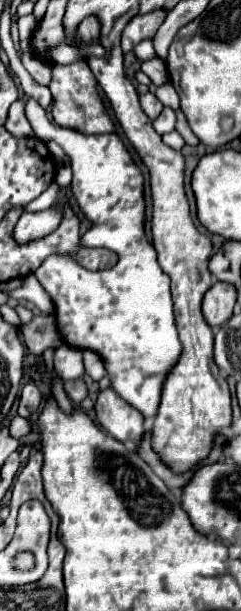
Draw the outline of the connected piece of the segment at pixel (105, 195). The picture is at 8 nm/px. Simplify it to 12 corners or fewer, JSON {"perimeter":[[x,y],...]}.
{"perimeter":[[53,125],[91,221],[89,271],[51,255],[35,277],[67,347],[151,417],[183,347],[169,277],[145,237],[145,177],[117,133]]}

